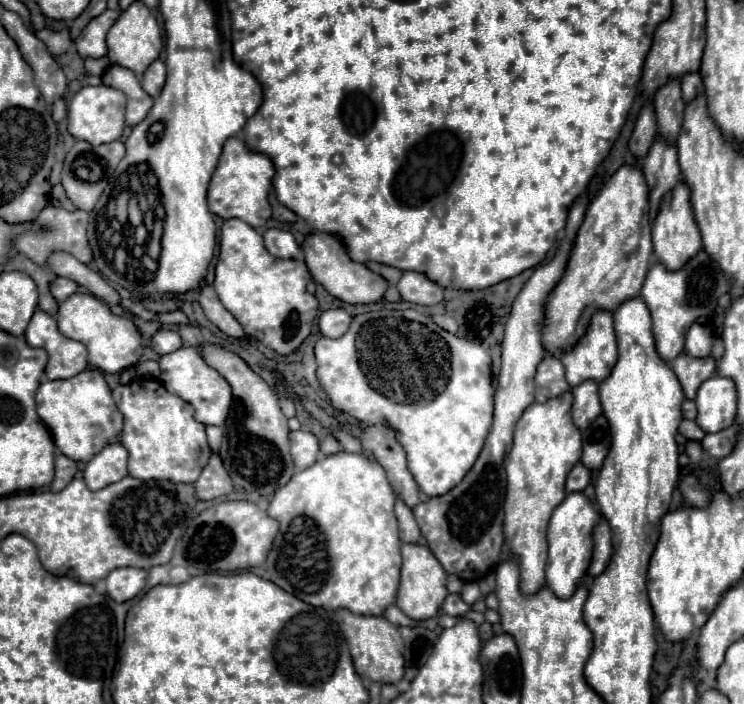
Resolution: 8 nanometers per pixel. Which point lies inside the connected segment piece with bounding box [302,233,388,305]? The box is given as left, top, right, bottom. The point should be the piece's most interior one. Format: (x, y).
(354, 283)

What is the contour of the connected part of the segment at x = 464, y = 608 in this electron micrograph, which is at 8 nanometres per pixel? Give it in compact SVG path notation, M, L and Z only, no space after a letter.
M448 595L448 597L446 597L446 601L444 601L444 605L442 605L442 611L444 611L446 615L460 617L460 615L468 613L468 611L470 611L470 607L462 601L462 597L460 597L460 595Z

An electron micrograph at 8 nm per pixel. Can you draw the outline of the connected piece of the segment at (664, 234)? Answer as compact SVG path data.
M678 183L664 197L664 201L660 205L660 213L658 213L658 217L654 221L654 227L652 227L652 243L654 243L654 255L658 257L658 261L668 271L682 269L702 249L700 231L698 231L698 225L694 221L692 207L690 207L690 191L684 183Z

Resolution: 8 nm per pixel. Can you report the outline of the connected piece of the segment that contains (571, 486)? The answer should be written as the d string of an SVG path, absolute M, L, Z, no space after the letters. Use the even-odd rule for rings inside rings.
M576 463L574 469L568 473L568 479L566 479L566 493L582 491L588 483L590 483L590 471L588 471L582 463Z

